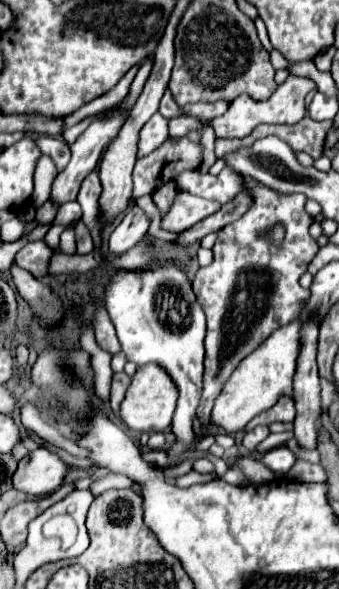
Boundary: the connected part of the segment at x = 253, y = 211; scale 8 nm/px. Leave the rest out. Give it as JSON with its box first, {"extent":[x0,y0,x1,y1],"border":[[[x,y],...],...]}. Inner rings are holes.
{"extent":[174,168,318,426],"border":[[[224,168],[218,176],[212,176],[208,172],[200,174],[194,170],[174,176],[174,184],[180,190],[218,201],[221,205],[240,192],[240,182],[242,190],[252,196],[252,208],[248,208],[248,212],[240,220],[218,230],[217,240],[212,248],[214,262],[206,268],[200,268],[198,276],[192,282],[196,300],[206,314],[208,326],[204,340],[204,392],[198,406],[198,420],[202,422],[202,426],[208,426],[212,404],[234,368],[238,368],[238,364],[248,354],[252,354],[276,328],[288,324],[302,312],[302,302],[308,298],[310,290],[304,290],[298,280],[318,252],[316,240],[308,234],[312,216],[308,216],[308,212],[304,210],[306,196],[284,196],[248,176],[238,176],[236,172],[232,172],[232,168]],[[274,222],[282,224],[284,228],[282,246],[274,246],[266,234],[266,228],[274,228]]]}

